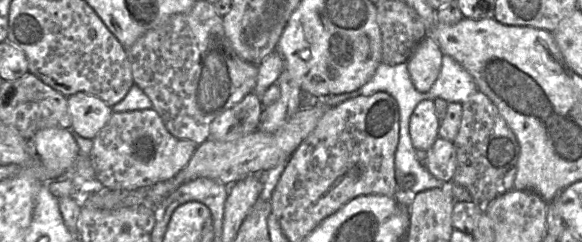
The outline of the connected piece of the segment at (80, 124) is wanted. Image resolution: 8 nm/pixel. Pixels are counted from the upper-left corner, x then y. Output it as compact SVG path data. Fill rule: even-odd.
M78 92L67 97L68 112L73 133L93 139L106 125L112 115L112 109L98 97Z

